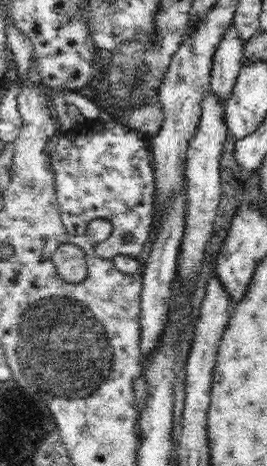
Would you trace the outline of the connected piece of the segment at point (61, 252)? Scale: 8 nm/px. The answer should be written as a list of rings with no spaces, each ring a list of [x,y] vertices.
[[[61,244],[52,255],[57,273],[71,284],[79,284],[87,277],[88,269],[85,264],[85,252],[81,246]]]

